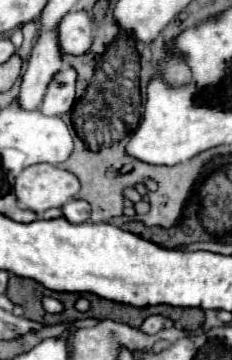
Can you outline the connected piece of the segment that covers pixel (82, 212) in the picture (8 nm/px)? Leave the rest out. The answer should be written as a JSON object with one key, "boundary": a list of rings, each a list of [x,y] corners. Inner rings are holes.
{"boundary":[[[71,200],[71,202],[67,202],[61,210],[63,210],[63,216],[65,216],[69,222],[81,224],[81,222],[87,222],[87,220],[89,220],[91,206],[89,206],[85,200]]]}

